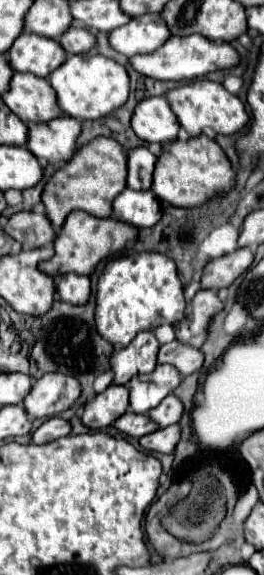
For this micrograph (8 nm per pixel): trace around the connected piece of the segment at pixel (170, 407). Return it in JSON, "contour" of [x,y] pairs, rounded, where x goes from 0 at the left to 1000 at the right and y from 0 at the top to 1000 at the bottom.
{"contour":[[[655,683],[633,687],[633,694],[617,694],[610,704],[572,711],[572,718],[564,718],[564,725],[602,743],[640,743],[640,739],[670,736],[686,729],[686,722],[693,722],[693,701]]]}

